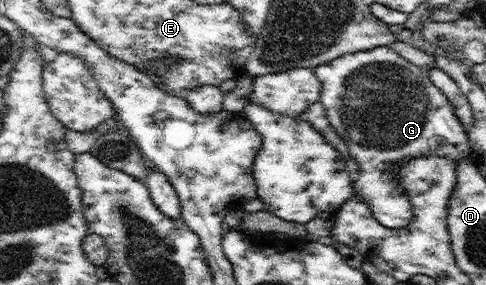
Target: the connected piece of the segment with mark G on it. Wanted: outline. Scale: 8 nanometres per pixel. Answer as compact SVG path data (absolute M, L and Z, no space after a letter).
M376 46L371 50L342 54L313 70L322 84L319 101L323 103L330 125L345 141L358 164L354 174L354 194L366 202L379 224L390 229L406 227L412 221L413 212L410 198L407 198L396 178L398 164L413 157L431 155L450 158L456 164L459 159L470 158L468 133L457 118L453 105L442 90L431 82L425 71L405 60L390 46Z

